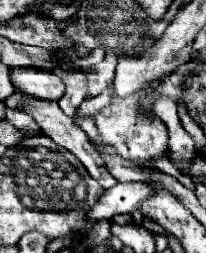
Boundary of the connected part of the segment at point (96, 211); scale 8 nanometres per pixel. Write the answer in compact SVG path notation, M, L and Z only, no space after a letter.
M126 182L116 184L114 188L104 190L98 202L88 210L90 220L108 220L116 214L132 214L136 204L148 196L148 184L144 182Z

